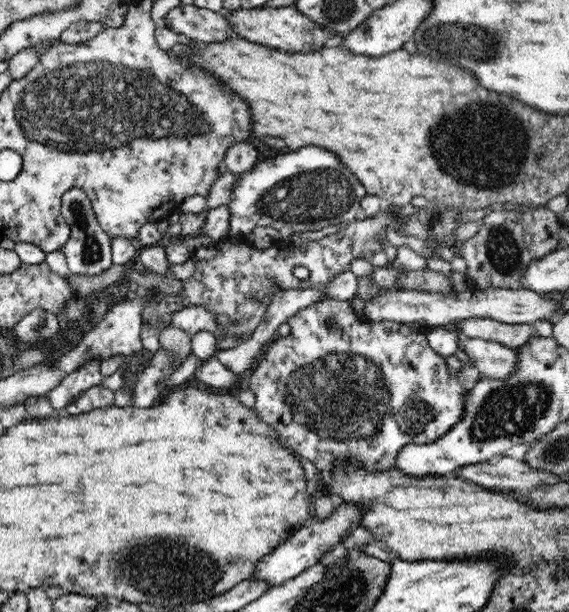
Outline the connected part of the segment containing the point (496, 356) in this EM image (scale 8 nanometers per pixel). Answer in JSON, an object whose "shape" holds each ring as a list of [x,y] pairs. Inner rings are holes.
{"shape":[[[462,334],[459,336],[458,345],[460,350],[464,350],[470,357],[473,366],[478,368],[482,377],[507,381],[518,370],[515,349],[508,349],[496,342]]]}

